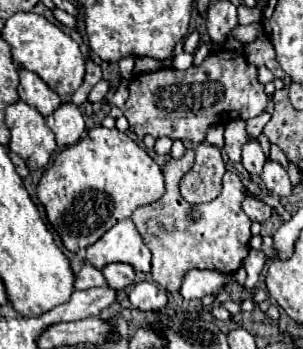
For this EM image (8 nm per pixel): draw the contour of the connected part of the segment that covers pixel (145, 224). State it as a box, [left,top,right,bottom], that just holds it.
[132,149,250,291]

